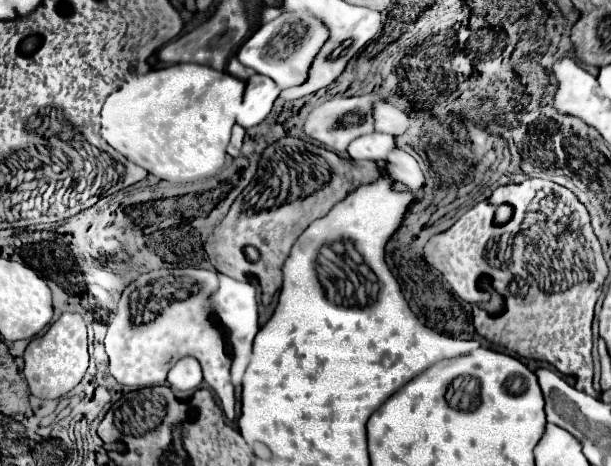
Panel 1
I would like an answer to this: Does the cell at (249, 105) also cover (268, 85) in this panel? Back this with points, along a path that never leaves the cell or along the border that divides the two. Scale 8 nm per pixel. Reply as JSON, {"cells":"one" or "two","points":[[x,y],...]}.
{"cells":"one","points":[[259,95]]}

